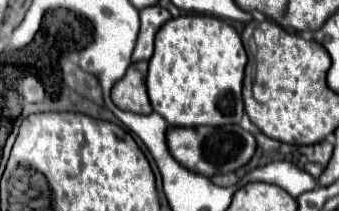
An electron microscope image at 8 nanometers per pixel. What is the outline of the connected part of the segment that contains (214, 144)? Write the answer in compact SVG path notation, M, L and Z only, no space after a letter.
M227 125L227 127L193 127L193 129L169 129L167 143L171 155L187 169L201 173L205 177L223 175L241 169L251 161L255 155L257 143L251 131L245 131L241 125Z

